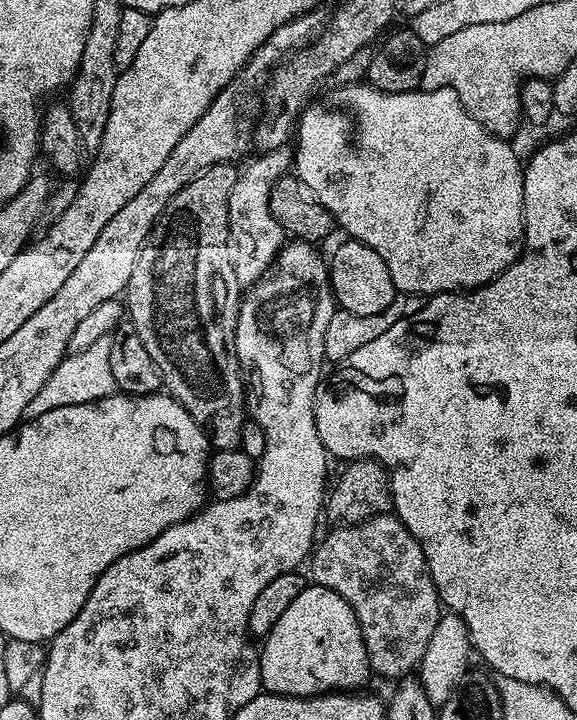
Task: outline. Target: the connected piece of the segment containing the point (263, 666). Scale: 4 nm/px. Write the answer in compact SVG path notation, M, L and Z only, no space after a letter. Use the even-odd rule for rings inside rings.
M309 583L286 606L282 618L263 637L260 653L260 683L265 693L274 696L323 696L325 692L352 692L360 690L373 675L372 667L366 654L366 642L350 602L334 590L321 584Z

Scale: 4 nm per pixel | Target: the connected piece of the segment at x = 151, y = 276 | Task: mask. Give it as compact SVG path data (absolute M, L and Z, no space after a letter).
M235 163L215 164L174 194L142 246L126 289L127 315L142 338L142 346L154 358L167 395L173 396L200 424L209 445L216 450L239 449L246 421L246 381L236 357L236 319L242 286L236 277L228 230L228 199L237 175Z

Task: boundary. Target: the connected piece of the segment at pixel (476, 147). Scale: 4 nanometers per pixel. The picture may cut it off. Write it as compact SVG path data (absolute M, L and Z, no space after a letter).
M352 82L340 86L321 104L309 103L294 128L294 172L301 184L332 216L337 225L348 231L347 235L376 250L393 278L397 293L417 292L420 298L435 296L437 292L463 292L483 288L494 278L520 259L524 251L524 169L507 139L493 136L465 110L453 88L433 88L415 92L390 94L372 87L367 82Z

